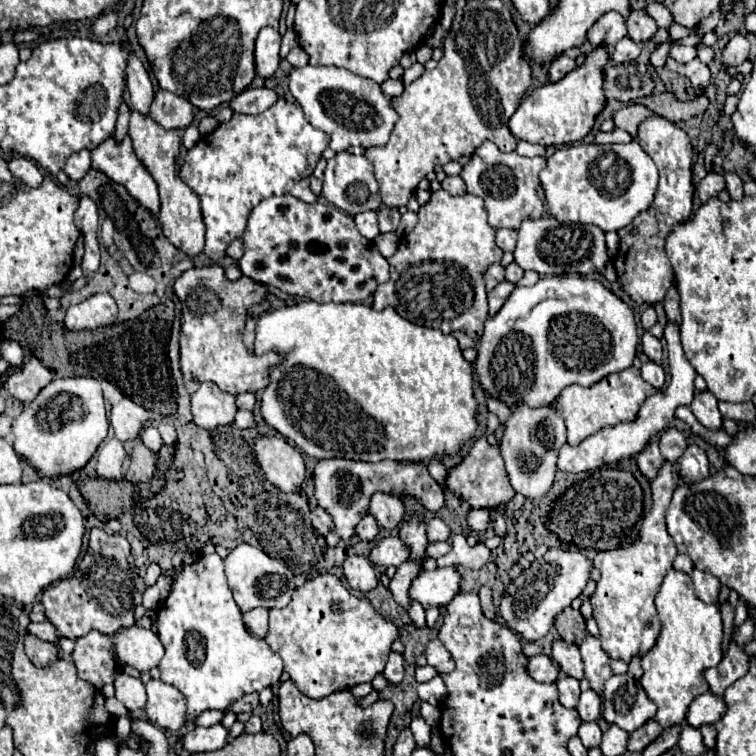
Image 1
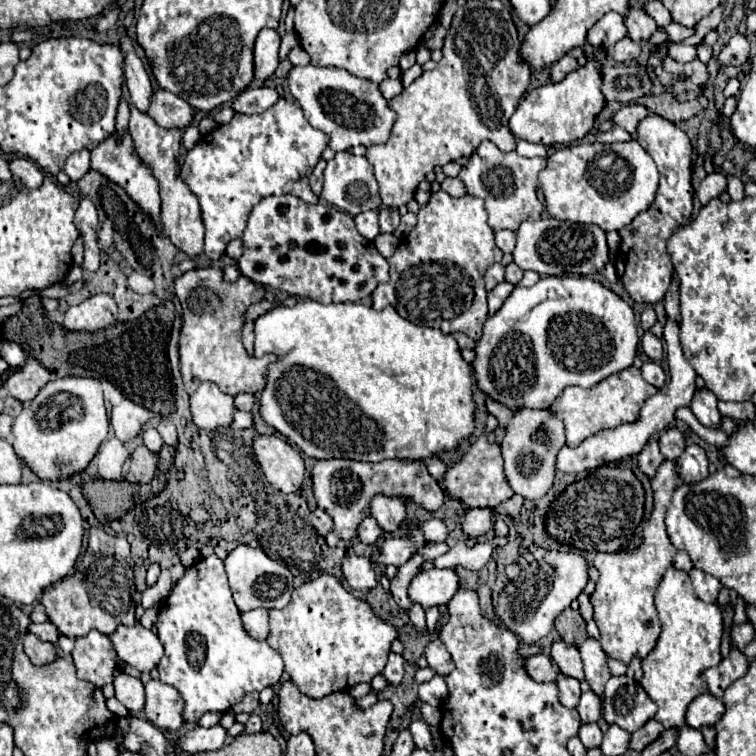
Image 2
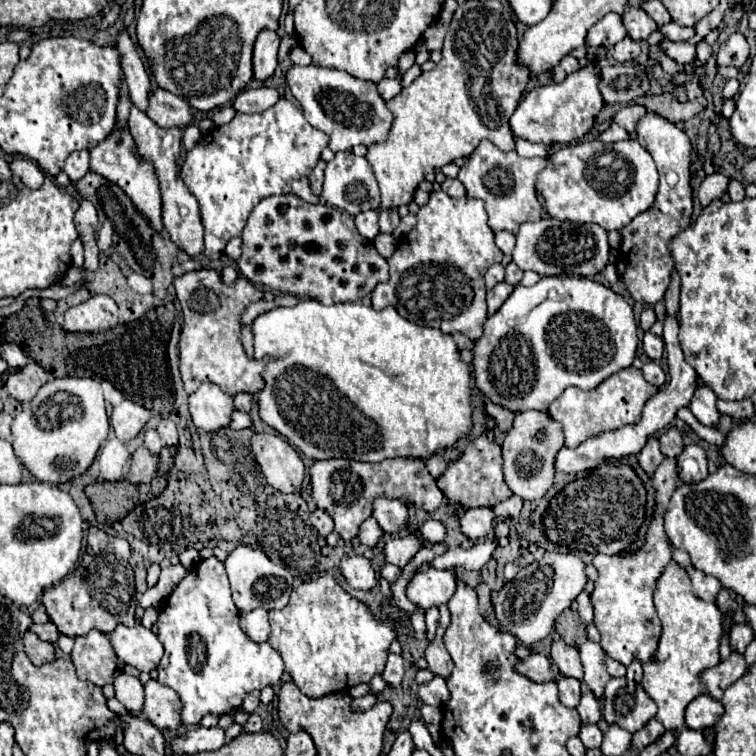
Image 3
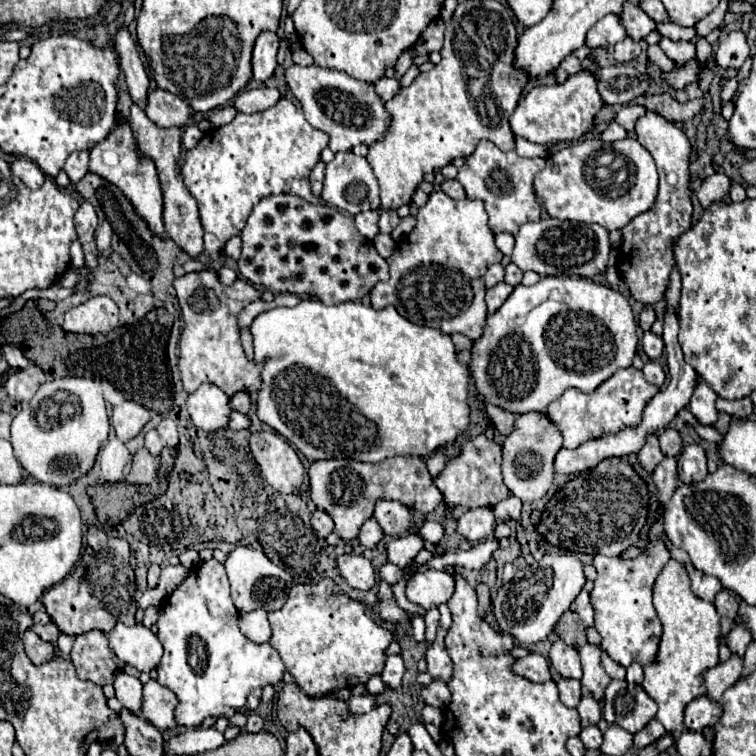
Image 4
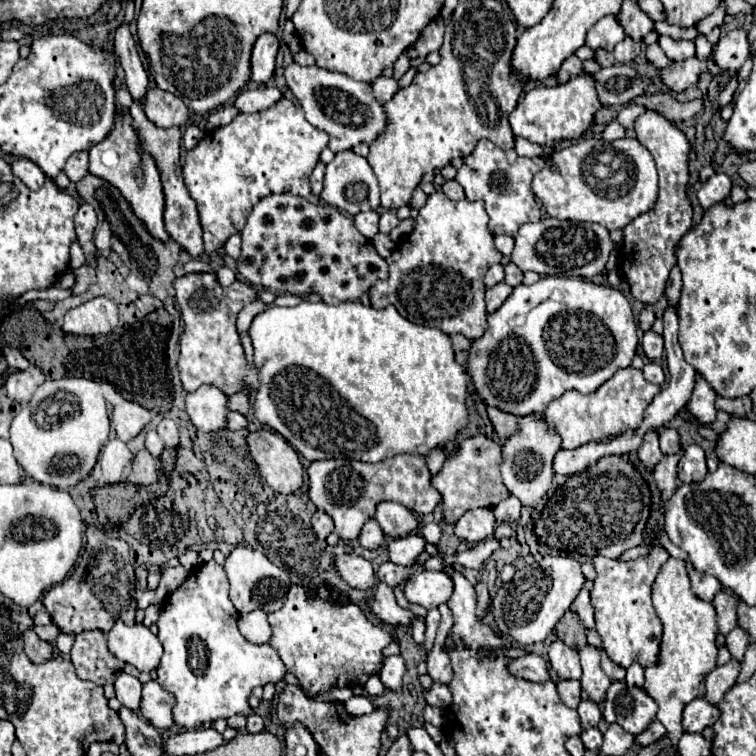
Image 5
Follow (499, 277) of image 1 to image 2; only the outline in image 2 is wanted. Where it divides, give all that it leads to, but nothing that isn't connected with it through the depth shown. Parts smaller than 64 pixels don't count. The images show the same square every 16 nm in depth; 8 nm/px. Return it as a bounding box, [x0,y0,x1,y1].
[486,264,504,290]

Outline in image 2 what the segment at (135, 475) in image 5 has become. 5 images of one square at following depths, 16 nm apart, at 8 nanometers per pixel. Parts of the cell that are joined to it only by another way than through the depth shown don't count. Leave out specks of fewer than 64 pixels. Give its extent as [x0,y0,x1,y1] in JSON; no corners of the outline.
[126,444,158,482]

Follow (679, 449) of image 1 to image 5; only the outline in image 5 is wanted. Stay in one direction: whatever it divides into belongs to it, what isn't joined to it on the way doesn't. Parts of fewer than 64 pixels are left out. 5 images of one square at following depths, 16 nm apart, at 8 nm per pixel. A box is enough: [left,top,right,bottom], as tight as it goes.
[660,428,682,454]

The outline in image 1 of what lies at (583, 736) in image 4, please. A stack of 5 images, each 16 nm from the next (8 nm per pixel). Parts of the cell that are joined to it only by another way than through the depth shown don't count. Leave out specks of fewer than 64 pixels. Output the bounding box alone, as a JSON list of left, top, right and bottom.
[578,722,602,748]

